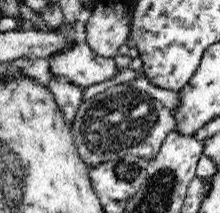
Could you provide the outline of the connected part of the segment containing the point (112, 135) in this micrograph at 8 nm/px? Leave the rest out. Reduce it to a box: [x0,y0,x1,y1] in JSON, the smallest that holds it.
[71,83,176,167]

